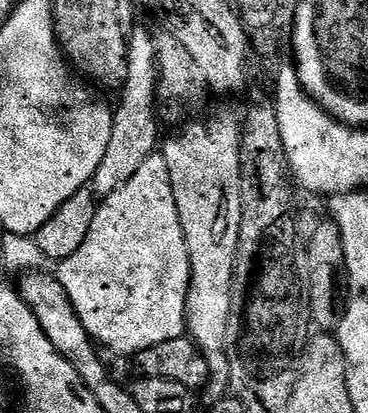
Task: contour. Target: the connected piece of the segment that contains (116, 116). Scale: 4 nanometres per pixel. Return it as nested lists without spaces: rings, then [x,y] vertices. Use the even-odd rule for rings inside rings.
[[[145,28],[132,29],[129,41],[129,65],[127,66],[127,78],[120,89],[121,101],[115,104],[113,114],[113,129],[111,130],[111,142],[107,142],[107,154],[103,154],[103,162],[99,162],[99,170],[95,170],[91,181],[91,188],[98,192],[98,197],[110,196],[119,186],[123,186],[147,162],[149,156],[154,155],[159,148],[157,140],[157,116],[159,120],[159,105],[157,102],[157,51],[153,45],[153,36]]]

